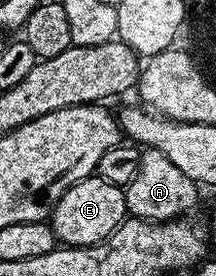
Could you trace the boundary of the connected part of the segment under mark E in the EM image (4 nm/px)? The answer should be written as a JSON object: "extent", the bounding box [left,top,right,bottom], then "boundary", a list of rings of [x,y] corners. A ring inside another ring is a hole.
{"extent":[49,174,128,248],"boundary":[[[98,174],[79,180],[65,190],[65,194],[51,210],[49,223],[60,245],[69,248],[90,248],[108,240],[120,224],[128,219],[127,197],[124,189],[105,182]]]}

